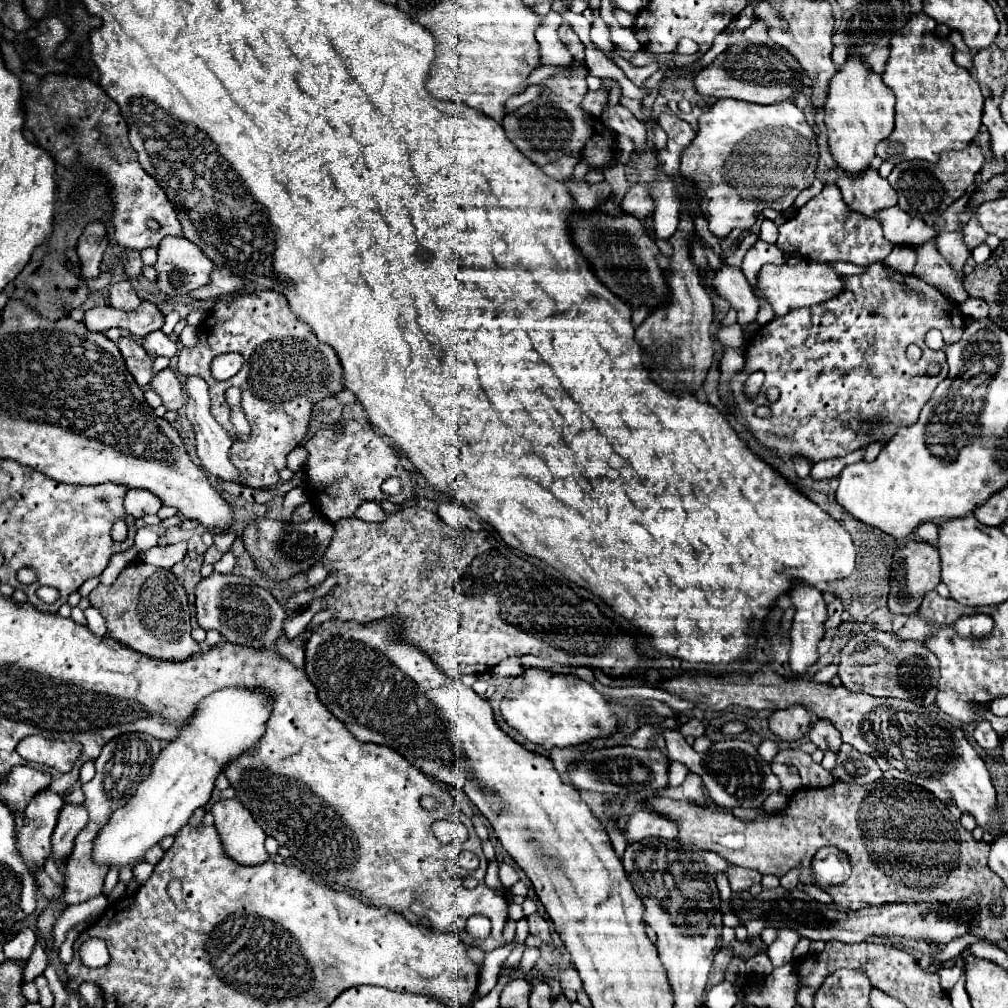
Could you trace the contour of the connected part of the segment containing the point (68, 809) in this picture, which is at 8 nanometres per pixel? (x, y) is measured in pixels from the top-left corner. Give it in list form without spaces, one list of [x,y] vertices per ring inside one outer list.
[[[64,805],[58,817],[58,825],[52,833],[52,859],[56,865],[58,861],[62,861],[62,857],[68,857],[72,853],[74,839],[86,827],[86,823],[88,811],[84,809],[84,805]]]

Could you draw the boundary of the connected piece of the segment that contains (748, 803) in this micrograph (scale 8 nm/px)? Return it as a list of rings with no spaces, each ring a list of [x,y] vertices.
[[[666,729],[662,735],[666,739],[666,749],[668,749],[670,761],[680,761],[680,763],[688,765],[688,769],[702,779],[714,805],[718,805],[722,809],[732,809],[732,807],[746,807],[746,809],[752,807],[754,809],[756,805],[760,807],[770,793],[780,791],[780,781],[770,771],[770,765],[764,763],[762,757],[758,755],[756,747],[752,747],[746,741],[724,739],[720,743],[714,743],[706,753],[696,753],[678,731]]]

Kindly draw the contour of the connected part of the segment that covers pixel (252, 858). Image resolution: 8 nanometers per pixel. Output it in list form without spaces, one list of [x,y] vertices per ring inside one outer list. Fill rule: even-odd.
[[[238,799],[216,801],[212,805],[214,827],[226,849],[226,855],[238,865],[258,865],[268,861],[264,849],[266,833],[256,825],[250,811]]]

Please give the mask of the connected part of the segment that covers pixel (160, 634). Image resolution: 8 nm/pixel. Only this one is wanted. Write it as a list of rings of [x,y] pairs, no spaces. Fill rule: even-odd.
[[[132,563],[112,585],[98,585],[90,595],[90,605],[96,607],[108,625],[108,635],[122,645],[164,661],[184,661],[202,651],[190,635],[188,597],[170,569],[160,569],[148,563]],[[140,605],[140,613],[138,613]]]

